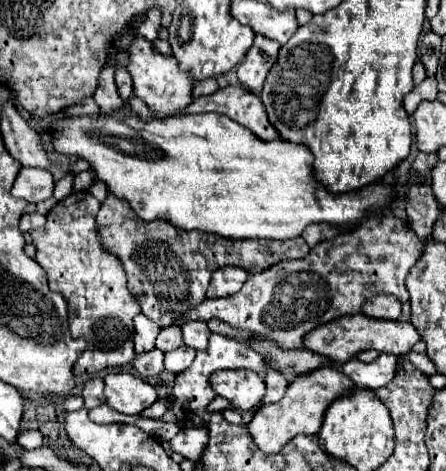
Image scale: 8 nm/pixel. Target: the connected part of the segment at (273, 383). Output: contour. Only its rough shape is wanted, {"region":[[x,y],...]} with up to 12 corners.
{"region":[[265,374],[263,404],[279,402],[289,386],[283,374]]}

